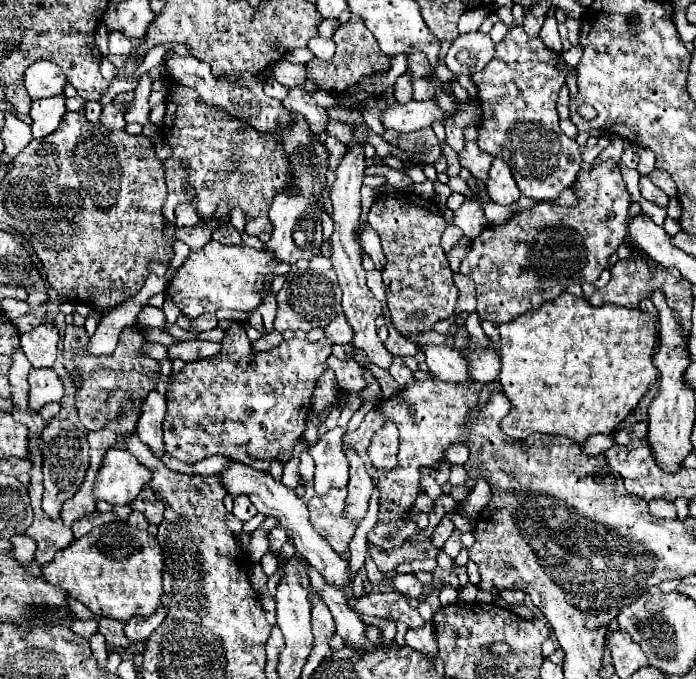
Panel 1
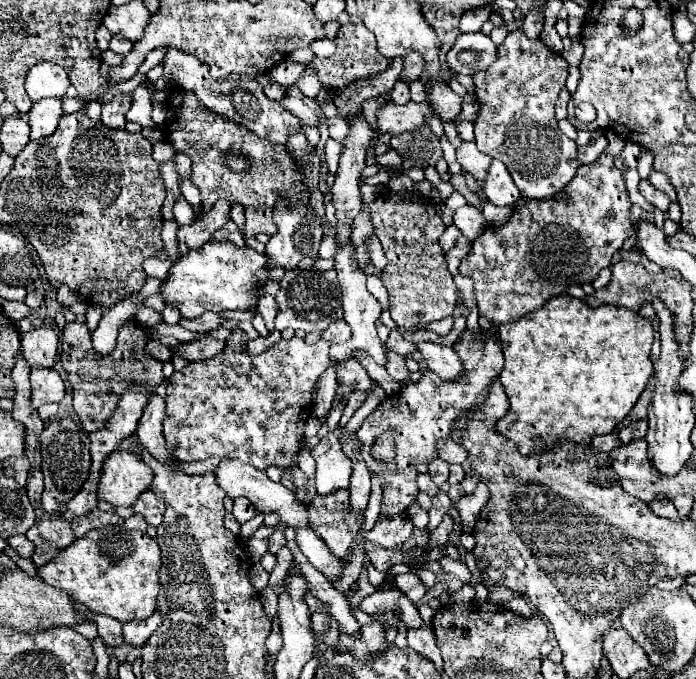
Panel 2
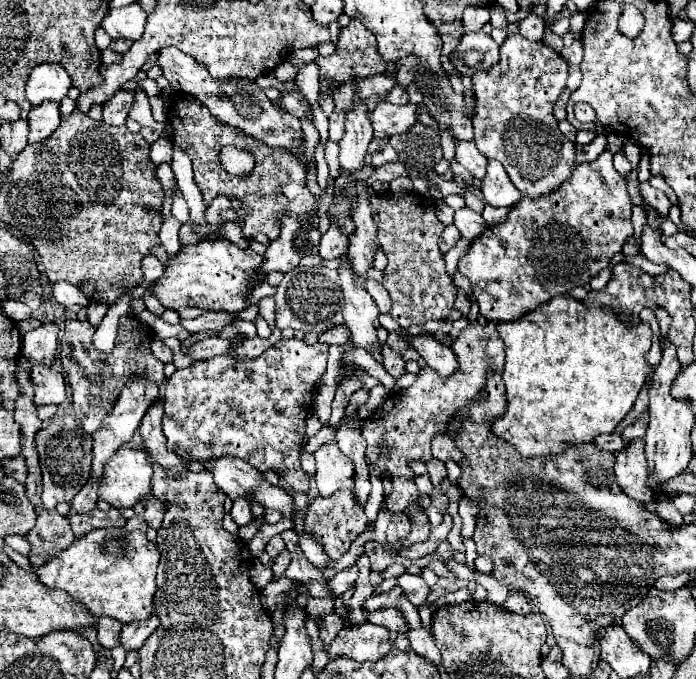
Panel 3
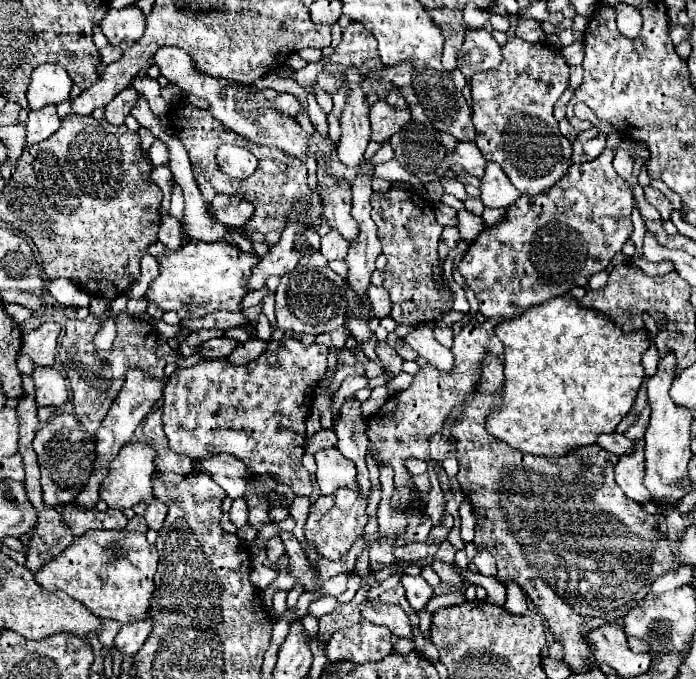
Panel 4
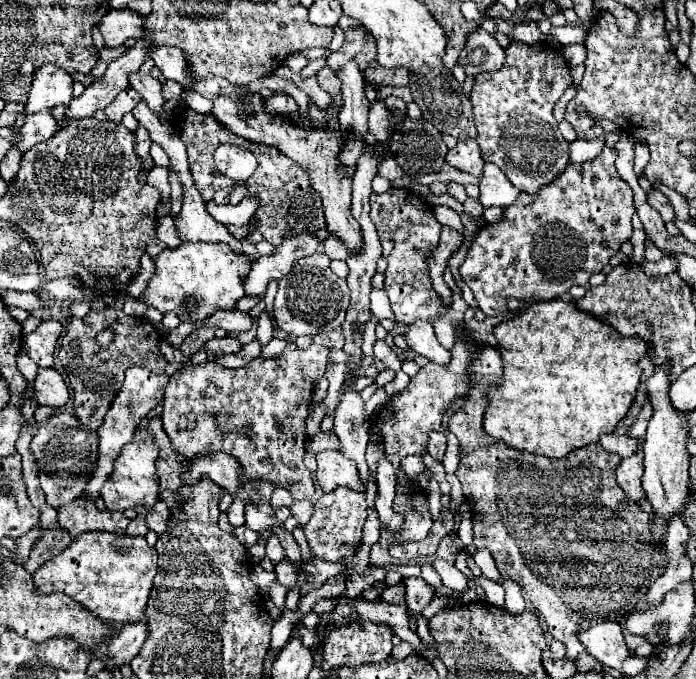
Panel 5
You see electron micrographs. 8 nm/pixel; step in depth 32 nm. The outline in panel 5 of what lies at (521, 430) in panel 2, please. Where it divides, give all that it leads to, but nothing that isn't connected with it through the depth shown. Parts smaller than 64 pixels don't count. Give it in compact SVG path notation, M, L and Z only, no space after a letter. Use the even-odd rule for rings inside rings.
M556 298L556 300L532 304L522 314L518 314L514 318L508 318L502 324L498 324L494 328L494 336L498 338L498 342L502 346L500 352L502 352L502 362L504 362L504 378L502 378L500 386L492 388L490 394L488 394L490 396L490 406L488 406L486 414L484 414L484 430L490 436L506 442L508 446L512 446L516 450L538 454L538 456L548 456L548 458L564 458L570 450L576 450L576 448L598 442L600 434L612 434L614 432L614 428L626 416L626 412L628 412L628 408L630 408L630 404L634 400L634 394L636 394L640 378L642 378L642 368L638 366L638 360L648 350L648 342L640 340L640 336L630 336L630 338L620 336L620 332L616 332L612 326L604 324L602 320L596 320L596 316L592 316L590 312L582 312L580 308L576 308L574 300L566 300L566 298Z

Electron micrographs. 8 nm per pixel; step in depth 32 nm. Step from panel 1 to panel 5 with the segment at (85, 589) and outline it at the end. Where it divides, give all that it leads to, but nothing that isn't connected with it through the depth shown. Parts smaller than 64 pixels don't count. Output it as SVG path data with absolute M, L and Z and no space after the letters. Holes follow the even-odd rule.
M84 532L78 538L72 540L72 544L48 560L48 564L40 566L34 572L34 584L38 592L66 592L72 600L80 602L84 608L88 608L92 614L96 614L102 620L108 622L120 622L120 624L130 624L130 622L140 622L144 620L144 608L148 604L148 596L152 592L152 578L158 572L158 552L154 546L148 546L144 536L114 536L112 532Z

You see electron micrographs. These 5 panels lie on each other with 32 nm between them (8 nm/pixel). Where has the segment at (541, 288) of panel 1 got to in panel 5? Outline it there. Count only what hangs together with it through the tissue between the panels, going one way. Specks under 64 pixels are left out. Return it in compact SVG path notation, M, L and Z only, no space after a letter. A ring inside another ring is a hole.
M604 148L602 154L584 164L568 164L568 168L552 184L538 194L520 194L514 204L504 210L504 218L496 224L484 226L474 238L466 260L460 266L462 280L472 288L478 308L484 316L516 316L508 312L506 300L522 300L522 306L544 302L566 294L572 286L586 286L590 276L602 272L620 246L632 236L634 200L630 186L618 176L614 168L616 150Z

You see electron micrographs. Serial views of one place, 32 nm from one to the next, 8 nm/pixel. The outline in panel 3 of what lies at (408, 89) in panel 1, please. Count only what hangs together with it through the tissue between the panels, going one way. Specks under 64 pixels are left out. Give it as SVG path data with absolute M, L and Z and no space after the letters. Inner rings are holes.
M396 84L386 100L392 102L392 104L408 104L408 90L406 90L406 86Z

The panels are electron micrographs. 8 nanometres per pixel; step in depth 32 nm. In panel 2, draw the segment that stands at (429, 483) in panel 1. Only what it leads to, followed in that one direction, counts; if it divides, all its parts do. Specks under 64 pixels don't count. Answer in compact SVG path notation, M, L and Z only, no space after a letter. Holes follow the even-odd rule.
M420 474L418 476L418 488L422 490L422 492L426 492L430 498L434 498L436 494L438 494L438 486L434 484L434 480L432 480L432 476L430 474Z

